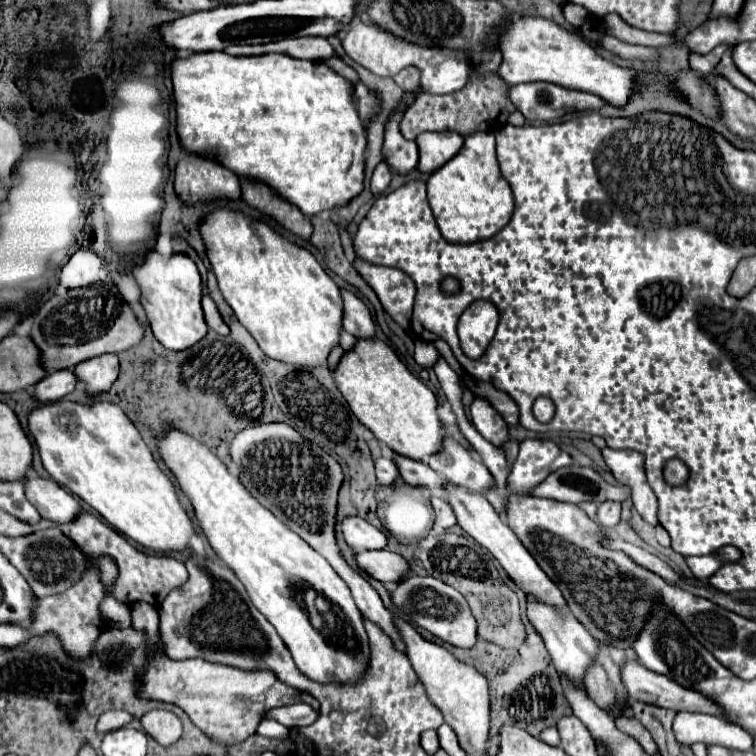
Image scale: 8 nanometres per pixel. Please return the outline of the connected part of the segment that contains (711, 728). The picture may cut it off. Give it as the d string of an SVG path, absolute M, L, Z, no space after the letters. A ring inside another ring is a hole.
M679 712L673 722L673 732L679 744L719 744L741 752L749 752L753 748L753 736L747 730L707 714Z

